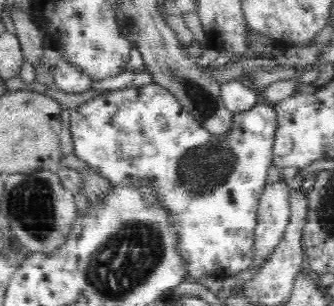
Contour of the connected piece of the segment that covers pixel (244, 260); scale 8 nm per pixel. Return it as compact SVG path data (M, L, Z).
M149 83L140 87L128 87L124 89L116 89L106 92L105 94L95 96L92 99L81 104L79 107L69 110L70 133L74 145L73 154L84 163L94 173L99 173L102 177L108 179L110 187L120 187L120 185L128 185L136 179L143 179L147 187L151 187L155 191L155 197L158 198L158 203L163 209L170 214L171 222L178 236L178 254L186 264L186 274L198 281L204 276L219 277L224 279L227 276L237 275L240 271L250 267L252 261L254 242L254 231L256 229L257 211L259 207L259 199L263 192L263 187L266 185L267 171L273 164L274 143L276 132L279 129L278 115L275 112L273 104L260 102L252 109L234 112L232 123L234 129L228 135L220 135L215 137L204 129L196 118L182 107L182 104L176 99L176 96L162 87L158 83Z

